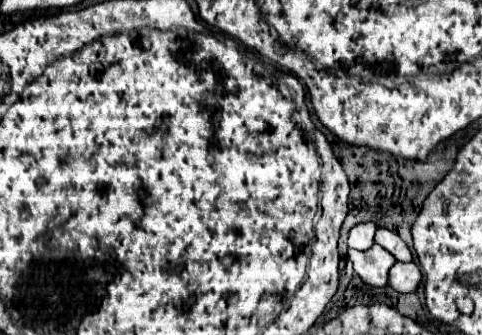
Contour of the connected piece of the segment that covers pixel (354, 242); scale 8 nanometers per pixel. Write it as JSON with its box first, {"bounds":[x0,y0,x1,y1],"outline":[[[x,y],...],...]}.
{"bounds":[349,222,377,250],"outline":[[[361,222],[349,232],[349,248],[355,250],[369,250],[373,246],[373,236],[375,236],[377,226],[373,222]]]}

